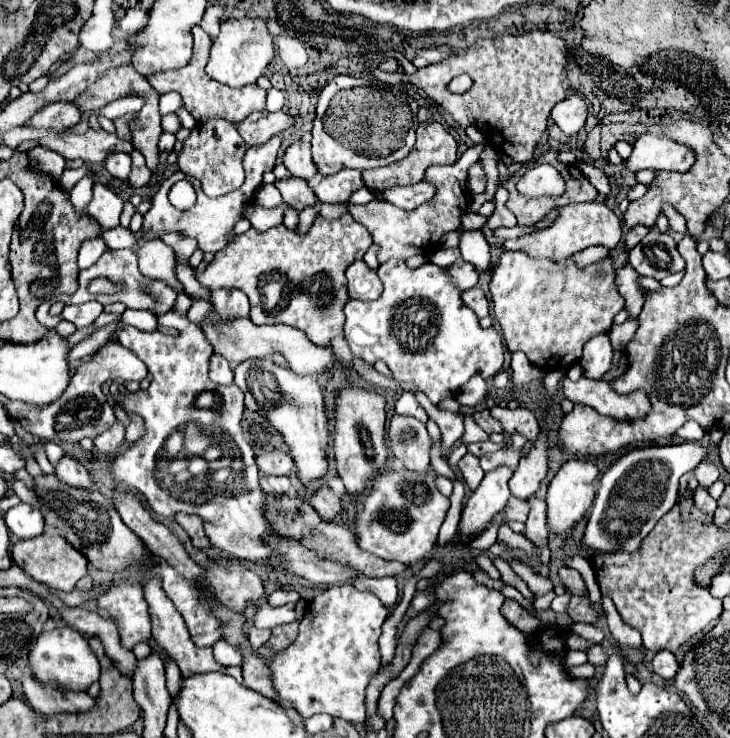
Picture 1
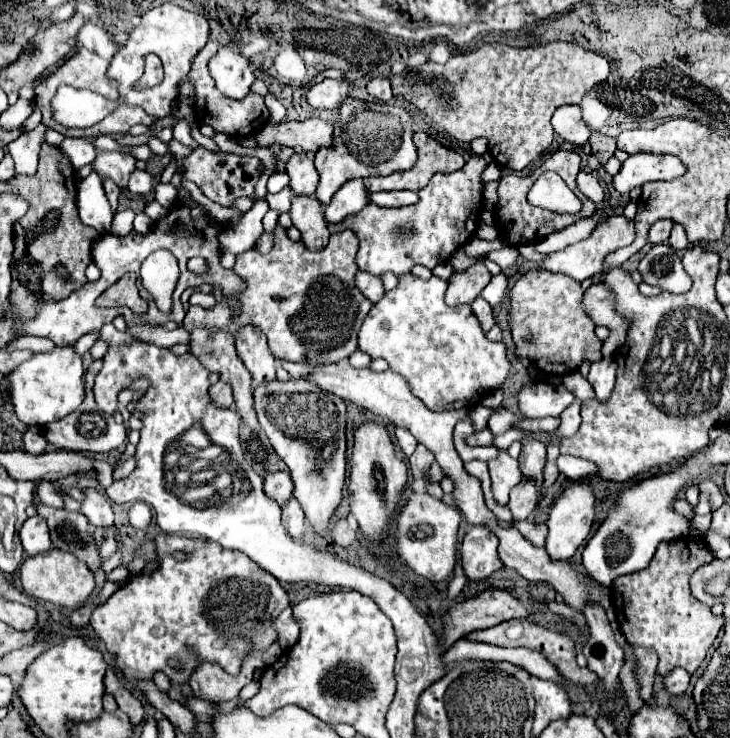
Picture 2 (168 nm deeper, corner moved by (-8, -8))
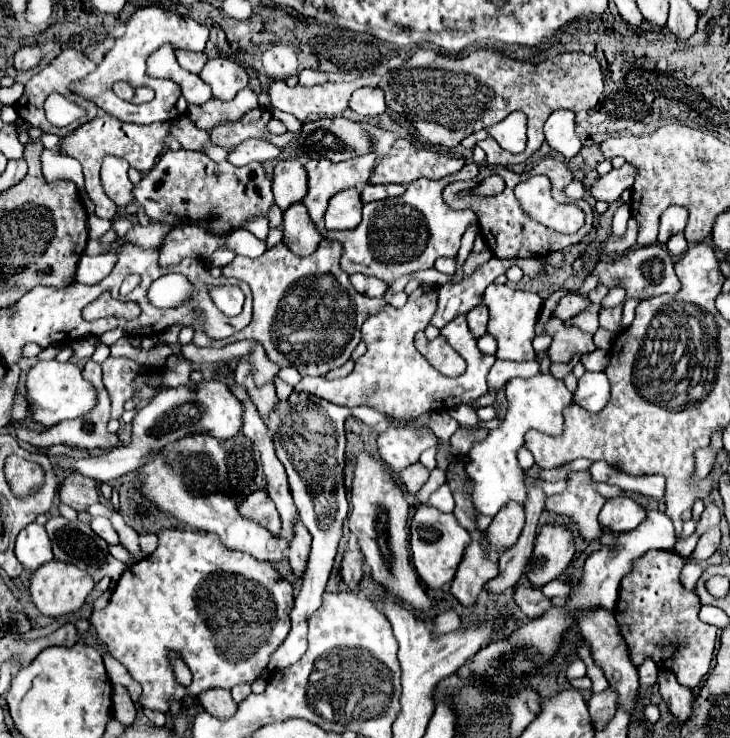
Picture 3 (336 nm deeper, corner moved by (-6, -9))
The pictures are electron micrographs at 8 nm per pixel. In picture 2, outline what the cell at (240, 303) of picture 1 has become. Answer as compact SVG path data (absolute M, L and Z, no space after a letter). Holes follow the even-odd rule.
M245 325L245 329L237 331L235 345L255 383L267 383L275 379L275 357L269 353L265 335L259 329L253 329L253 325Z

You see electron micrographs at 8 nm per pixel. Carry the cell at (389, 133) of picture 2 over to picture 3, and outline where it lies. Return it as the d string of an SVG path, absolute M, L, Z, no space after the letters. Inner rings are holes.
M375 154L357 156L345 162L329 162L329 160L309 160L305 164L307 172L307 196L301 200L309 212L309 218L319 224L327 210L327 202L333 194L349 188L359 188L371 176L371 168L375 162Z

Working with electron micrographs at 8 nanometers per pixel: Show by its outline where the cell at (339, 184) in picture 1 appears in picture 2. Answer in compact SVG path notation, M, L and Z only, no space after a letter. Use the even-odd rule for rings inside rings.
M363 179L347 181L335 195L333 201L325 207L325 219L339 223L347 215L361 211L369 203L369 191L363 185Z

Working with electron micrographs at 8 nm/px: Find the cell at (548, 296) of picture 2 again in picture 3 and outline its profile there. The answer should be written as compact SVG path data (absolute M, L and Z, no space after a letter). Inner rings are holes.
M555 316L547 324L547 334L553 336L553 342L549 346L549 360L551 362L565 362L567 364L567 358L573 358L577 352L587 354L587 352L595 350L591 334L587 334L575 326L565 328L563 322Z

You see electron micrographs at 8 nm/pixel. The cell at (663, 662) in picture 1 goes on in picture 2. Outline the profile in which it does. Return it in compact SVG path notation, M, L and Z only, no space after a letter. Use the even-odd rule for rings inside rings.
M673 669L673 673L665 677L665 689L673 695L685 693L687 687L689 687L689 673L685 669Z

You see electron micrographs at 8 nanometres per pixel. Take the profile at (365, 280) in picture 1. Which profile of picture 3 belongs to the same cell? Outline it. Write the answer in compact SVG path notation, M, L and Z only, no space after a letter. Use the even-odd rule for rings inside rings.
M353 274L351 284L359 294L365 294L365 296L371 296L371 298L373 296L383 296L385 290L389 288L383 280L377 280L377 278L365 276L365 274Z

